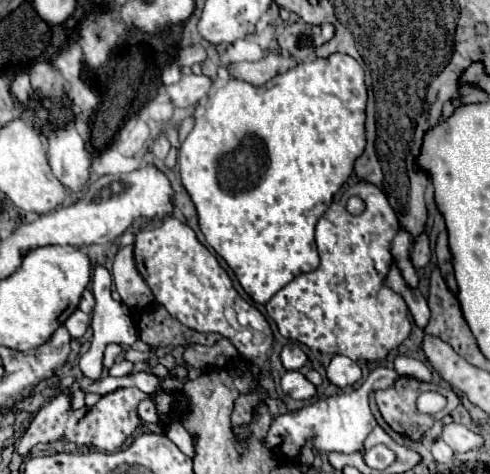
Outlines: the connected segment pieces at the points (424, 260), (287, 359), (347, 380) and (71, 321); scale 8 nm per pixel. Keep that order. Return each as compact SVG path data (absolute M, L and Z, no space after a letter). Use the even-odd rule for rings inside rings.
M427 233L417 235L417 237L413 239L409 259L411 259L411 265L413 265L415 269L421 269L421 267L425 267L425 265L429 263L429 259L431 259L431 247L429 247Z
M287 343L281 351L281 363L283 363L285 369L295 371L295 369L301 369L307 363L307 355L303 353L303 349L299 345Z
M335 355L335 357L331 359L331 363L327 365L327 379L329 379L333 385L345 389L345 387L349 387L349 385L353 385L353 383L357 383L357 381L361 379L361 369L359 369L359 365L357 365L355 361L351 361L349 357L345 357L345 355Z
M77 309L77 311L65 321L65 327L67 327L69 335L71 335L73 339L83 337L85 331L87 331L87 327L89 327L89 319L91 319L89 315L85 315L81 309Z

